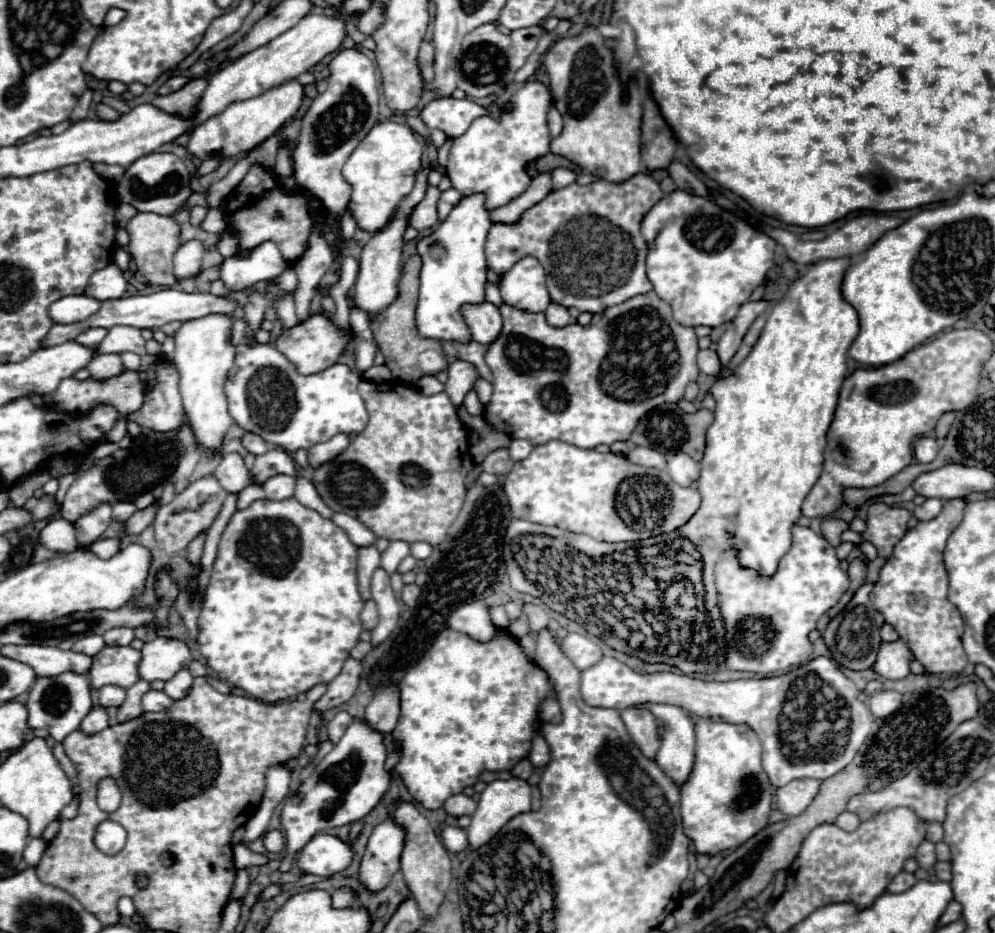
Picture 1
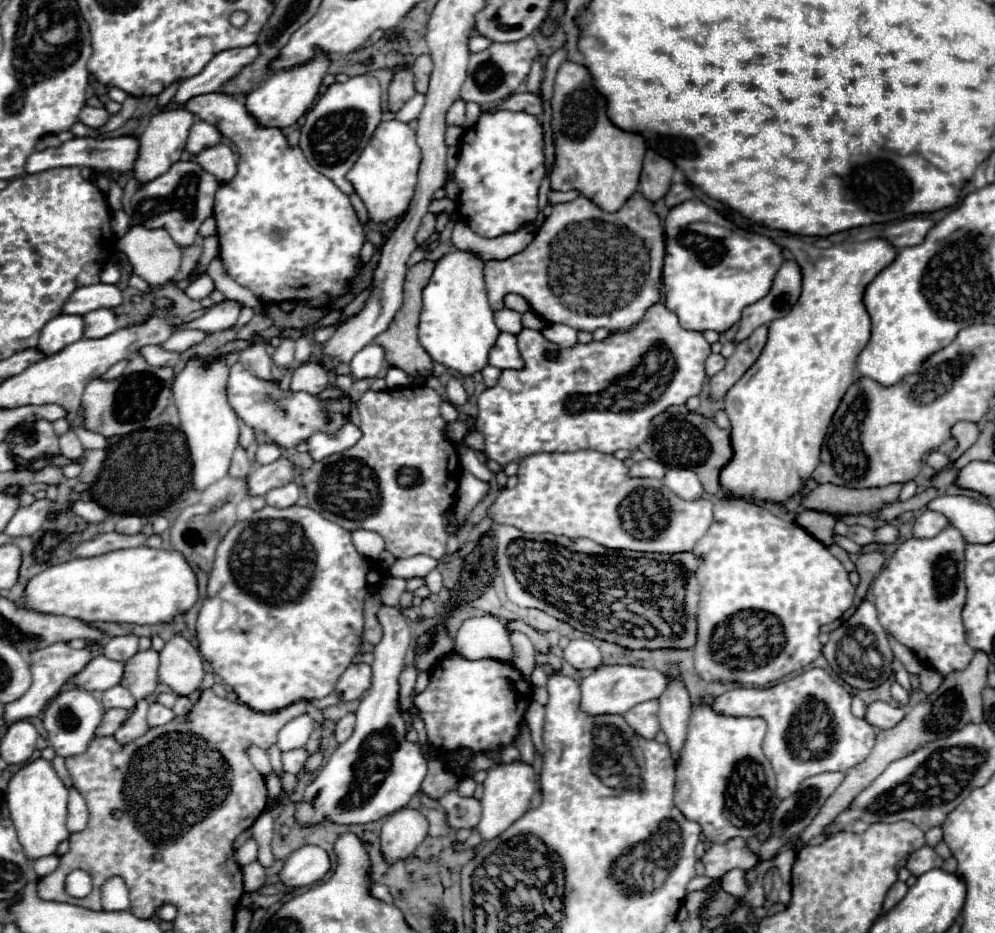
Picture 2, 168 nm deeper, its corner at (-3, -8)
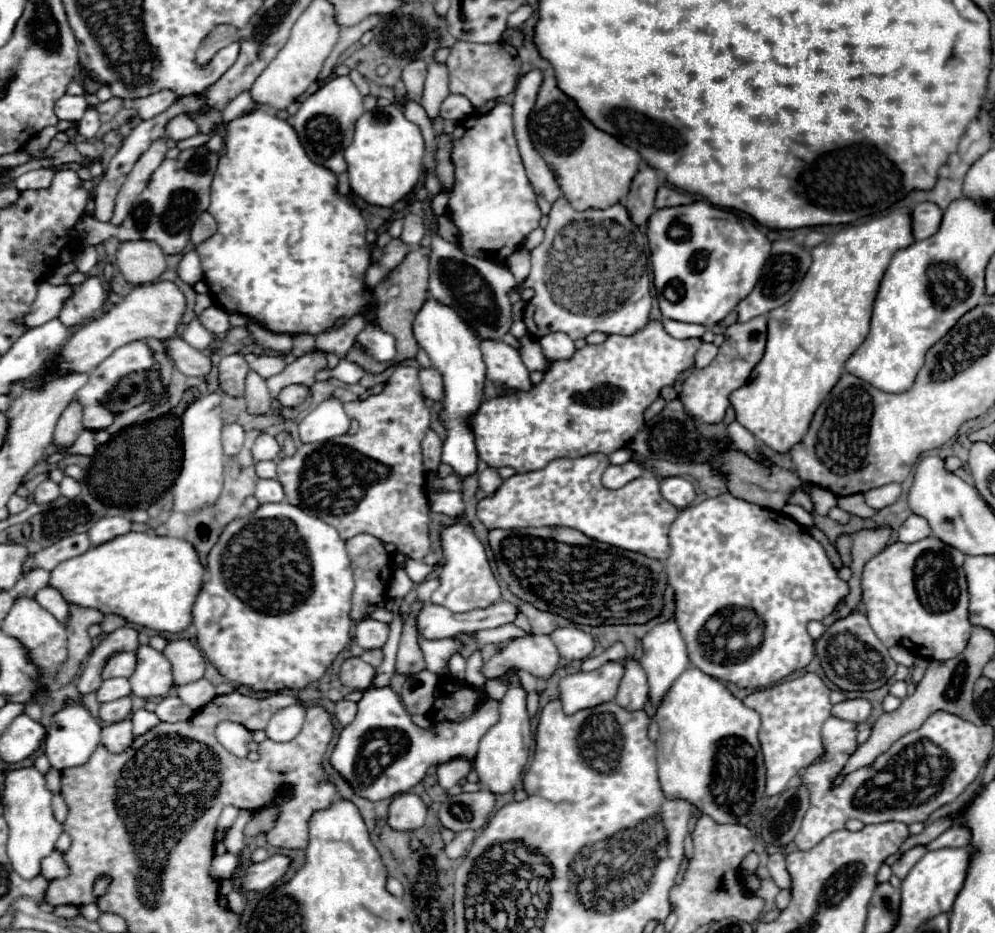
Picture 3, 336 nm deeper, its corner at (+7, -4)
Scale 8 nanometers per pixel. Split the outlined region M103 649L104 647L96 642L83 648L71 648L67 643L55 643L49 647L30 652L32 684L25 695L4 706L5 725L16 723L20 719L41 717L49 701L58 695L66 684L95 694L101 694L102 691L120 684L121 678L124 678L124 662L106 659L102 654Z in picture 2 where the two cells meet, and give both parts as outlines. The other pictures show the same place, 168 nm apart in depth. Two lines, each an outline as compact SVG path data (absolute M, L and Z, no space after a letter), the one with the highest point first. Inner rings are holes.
M96 642L86 645L83 648L71 648L67 643L55 643L49 647L30 652L29 662L32 673L32 684L25 695L22 695L17 701L4 706L5 725L16 723L20 719L32 719L36 716L41 717L49 701L62 691L68 679L76 675L78 671L81 671L97 654L102 654L103 649L104 647Z
M97 654L81 671L71 676L67 684L101 694L120 684L121 678L124 678L124 662L106 659L103 654Z

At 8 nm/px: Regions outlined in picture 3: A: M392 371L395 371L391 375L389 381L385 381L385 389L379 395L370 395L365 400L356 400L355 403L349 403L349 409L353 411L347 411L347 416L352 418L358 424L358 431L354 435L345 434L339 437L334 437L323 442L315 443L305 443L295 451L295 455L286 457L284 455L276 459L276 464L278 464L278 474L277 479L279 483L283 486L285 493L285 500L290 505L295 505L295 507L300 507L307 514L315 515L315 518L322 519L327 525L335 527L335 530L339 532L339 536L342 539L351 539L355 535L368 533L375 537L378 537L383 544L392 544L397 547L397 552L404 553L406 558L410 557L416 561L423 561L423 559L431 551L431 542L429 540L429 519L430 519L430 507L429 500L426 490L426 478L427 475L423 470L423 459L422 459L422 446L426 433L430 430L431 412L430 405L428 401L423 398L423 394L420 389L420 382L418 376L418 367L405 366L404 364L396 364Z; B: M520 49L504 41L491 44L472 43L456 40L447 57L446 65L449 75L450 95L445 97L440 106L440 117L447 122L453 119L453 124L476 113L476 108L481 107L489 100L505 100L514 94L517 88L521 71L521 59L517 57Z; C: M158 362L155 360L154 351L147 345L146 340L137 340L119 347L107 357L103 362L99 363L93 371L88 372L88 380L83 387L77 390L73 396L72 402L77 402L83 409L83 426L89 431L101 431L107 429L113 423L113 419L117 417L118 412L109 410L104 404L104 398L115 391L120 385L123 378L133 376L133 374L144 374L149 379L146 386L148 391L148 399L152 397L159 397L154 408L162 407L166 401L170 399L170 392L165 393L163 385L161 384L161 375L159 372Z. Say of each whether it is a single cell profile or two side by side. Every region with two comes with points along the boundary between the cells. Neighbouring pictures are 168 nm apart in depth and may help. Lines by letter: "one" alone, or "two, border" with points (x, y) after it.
A: one
B: two, border (451, 94), (462, 94), (475, 108)
C: one

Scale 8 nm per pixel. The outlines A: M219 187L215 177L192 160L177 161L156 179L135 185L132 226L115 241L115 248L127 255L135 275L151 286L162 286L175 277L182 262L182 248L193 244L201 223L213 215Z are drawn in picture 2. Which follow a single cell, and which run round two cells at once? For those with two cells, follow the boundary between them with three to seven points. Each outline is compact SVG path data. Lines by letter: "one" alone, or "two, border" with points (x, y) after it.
A: two, border (132, 224), (144, 224), (149, 229), (163, 227), (172, 240), (181, 248)

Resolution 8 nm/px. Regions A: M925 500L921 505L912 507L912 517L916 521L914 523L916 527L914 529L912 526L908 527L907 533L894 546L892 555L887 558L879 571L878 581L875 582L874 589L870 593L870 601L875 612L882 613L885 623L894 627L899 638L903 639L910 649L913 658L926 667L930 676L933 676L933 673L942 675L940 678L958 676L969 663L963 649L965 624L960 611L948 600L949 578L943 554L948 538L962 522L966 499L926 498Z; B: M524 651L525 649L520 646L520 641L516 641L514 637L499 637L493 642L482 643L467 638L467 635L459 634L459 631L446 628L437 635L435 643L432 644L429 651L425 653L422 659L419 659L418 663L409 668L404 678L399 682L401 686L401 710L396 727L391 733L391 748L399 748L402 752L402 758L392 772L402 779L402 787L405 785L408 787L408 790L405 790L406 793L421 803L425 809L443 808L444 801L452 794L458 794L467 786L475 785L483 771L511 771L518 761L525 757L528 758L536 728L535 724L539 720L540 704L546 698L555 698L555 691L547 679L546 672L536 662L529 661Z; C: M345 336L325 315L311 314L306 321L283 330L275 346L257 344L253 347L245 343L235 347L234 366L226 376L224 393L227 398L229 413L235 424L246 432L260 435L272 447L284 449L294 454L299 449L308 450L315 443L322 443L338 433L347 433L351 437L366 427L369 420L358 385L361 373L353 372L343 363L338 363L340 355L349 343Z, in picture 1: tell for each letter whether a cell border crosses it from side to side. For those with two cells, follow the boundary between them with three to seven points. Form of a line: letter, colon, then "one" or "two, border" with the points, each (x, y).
A: two, border (943, 500), (941, 510), (935, 517), (916, 522)
B: one
C: two, border (275, 346), (299, 374), (313, 374), (337, 363)

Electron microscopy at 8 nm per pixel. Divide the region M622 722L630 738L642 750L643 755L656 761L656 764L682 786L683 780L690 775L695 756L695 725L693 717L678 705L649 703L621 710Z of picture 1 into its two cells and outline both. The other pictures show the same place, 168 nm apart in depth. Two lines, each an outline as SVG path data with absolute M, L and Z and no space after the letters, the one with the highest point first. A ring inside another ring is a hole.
M649 703L644 705L649 708L650 712L657 717L660 723L660 740L658 752L655 755L654 761L656 764L670 776L675 783L682 786L683 780L686 780L687 775L690 775L691 767L693 767L695 756L695 725L693 717L678 705L661 703Z
M639 705L621 710L621 718L630 738L642 750L643 755L654 760L661 744L660 723L657 717L649 708Z

